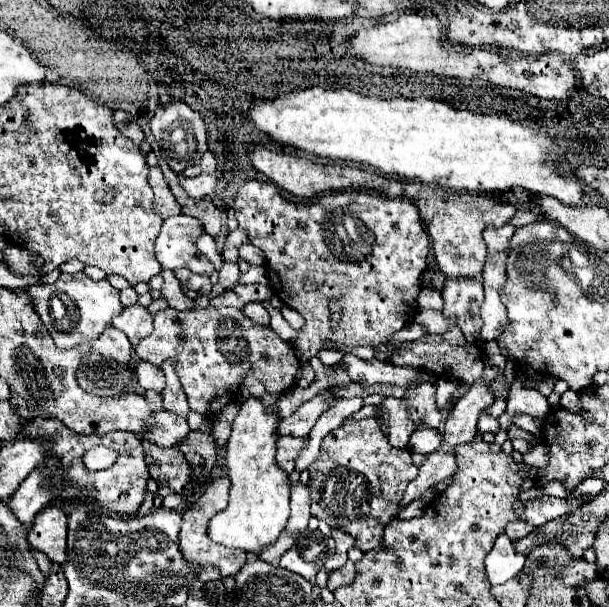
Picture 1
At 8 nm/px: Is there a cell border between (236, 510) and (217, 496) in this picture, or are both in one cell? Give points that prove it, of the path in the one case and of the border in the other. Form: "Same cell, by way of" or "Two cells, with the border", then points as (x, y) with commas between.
Two cells, with the border (224, 475), (228, 478), (228, 481), (231, 481), (229, 501), (227, 507), (221, 510), (221, 512), (217, 512), (208, 524)

